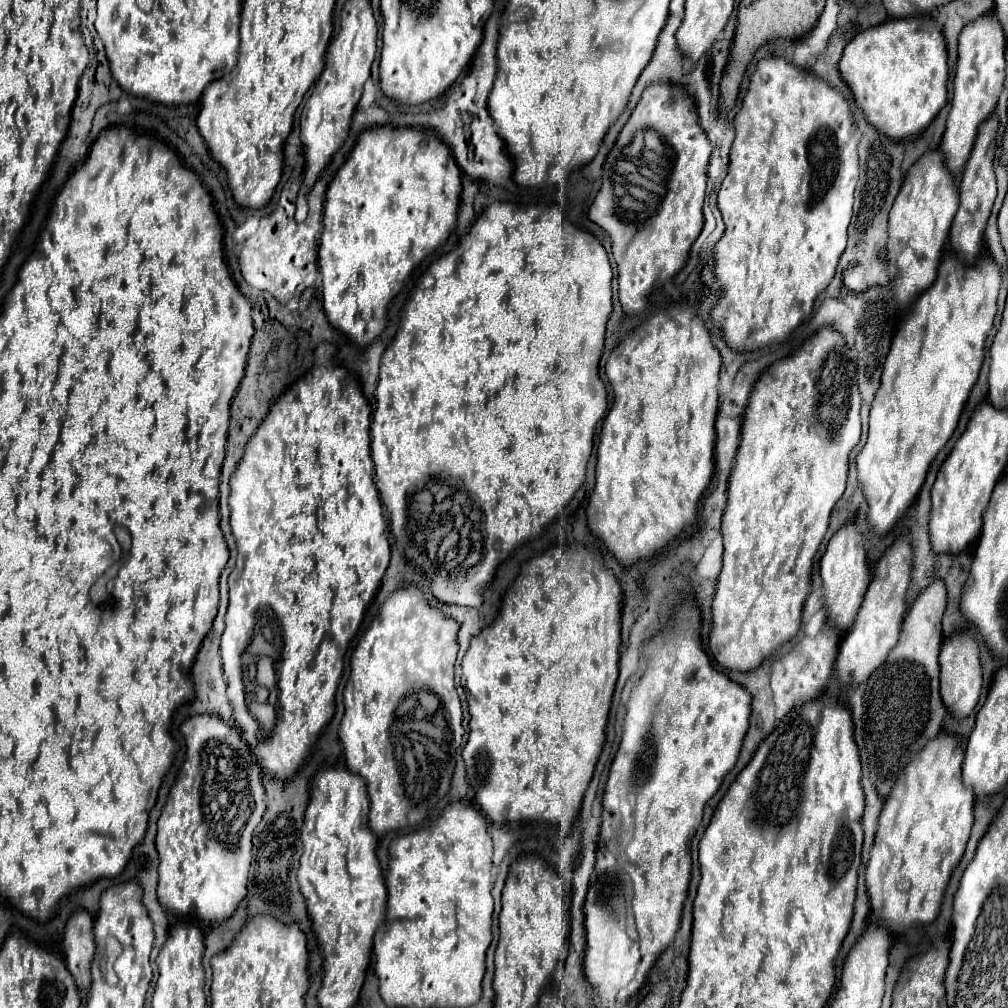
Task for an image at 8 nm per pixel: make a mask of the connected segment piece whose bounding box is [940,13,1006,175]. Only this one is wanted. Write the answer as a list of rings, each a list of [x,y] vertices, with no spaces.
[[[994,13],[980,15],[978,19],[968,23],[958,37],[958,65],[956,65],[956,77],[954,77],[952,109],[950,109],[946,131],[940,145],[946,157],[946,165],[954,175],[962,173],[964,163],[970,157],[972,145],[976,141],[978,125],[994,111],[998,95],[1002,93],[1004,67],[1006,67],[1004,49],[1006,49],[1006,37]]]

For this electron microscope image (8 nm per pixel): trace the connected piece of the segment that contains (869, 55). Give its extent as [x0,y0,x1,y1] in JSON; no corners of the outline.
[840,17,948,139]

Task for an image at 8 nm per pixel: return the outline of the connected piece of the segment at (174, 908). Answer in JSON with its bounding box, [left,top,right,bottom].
[158,715,266,925]

